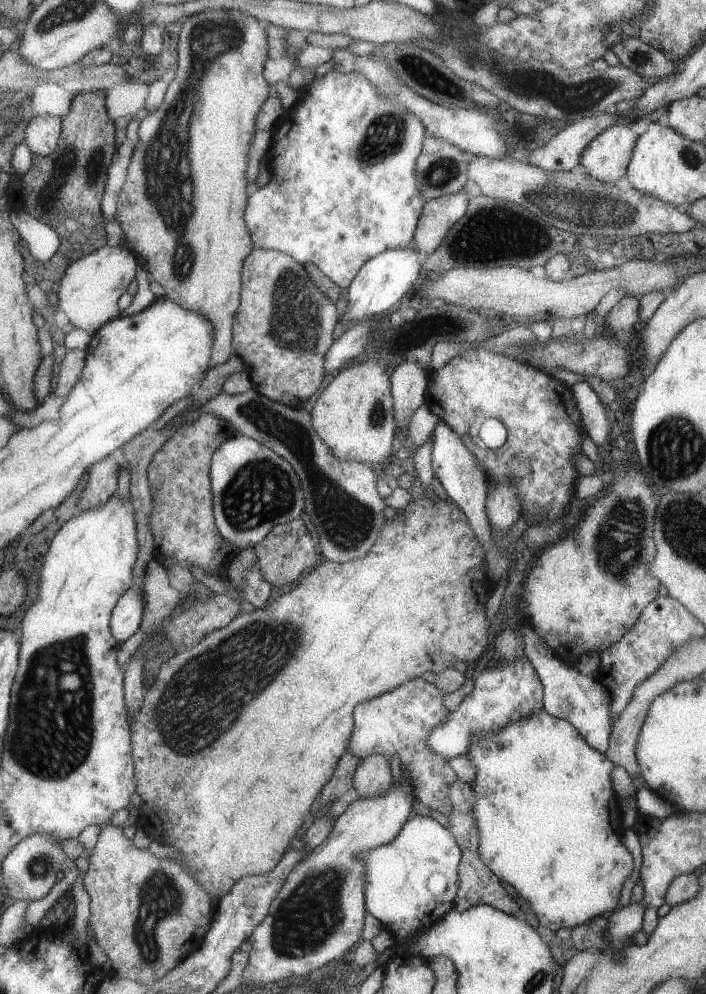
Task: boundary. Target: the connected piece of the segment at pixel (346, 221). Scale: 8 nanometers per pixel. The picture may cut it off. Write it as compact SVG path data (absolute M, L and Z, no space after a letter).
M327 71L321 78L313 77L311 84L303 88L303 100L297 106L281 118L281 123L275 126L275 133L271 139L271 145L265 154L268 170L270 172L269 181L265 186L255 188L247 201L245 210L246 226L250 230L250 238L254 242L254 248L265 248L289 254L295 262L302 265L305 262L315 264L315 268L325 274L331 282L335 282L340 289L346 290L350 282L354 280L355 273L366 264L370 258L383 250L395 250L395 248L405 248L409 246L414 238L414 230L417 228L418 218L422 214L425 204L423 196L418 189L418 176L415 170L415 162L422 152L423 141L426 136L426 126L415 114L403 108L401 104L389 102L389 99L379 96L379 91L372 82L363 74L357 72L335 72Z

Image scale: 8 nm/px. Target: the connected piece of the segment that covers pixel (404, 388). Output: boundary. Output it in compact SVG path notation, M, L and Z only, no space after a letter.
M415 360L401 361L391 371L391 394L394 395L395 428L403 434L407 420L426 400L428 371Z

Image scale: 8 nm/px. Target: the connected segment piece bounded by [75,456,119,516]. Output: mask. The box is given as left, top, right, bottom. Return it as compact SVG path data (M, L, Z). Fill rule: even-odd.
M107 456L91 466L88 479L89 491L87 496L83 496L81 502L76 505L77 514L75 516L87 510L93 510L95 506L105 506L109 502L109 498L117 490L118 472L119 462L113 456Z

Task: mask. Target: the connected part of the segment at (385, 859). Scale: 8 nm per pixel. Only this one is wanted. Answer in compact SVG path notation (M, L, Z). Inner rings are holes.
M412 815L411 820L402 826L401 832L393 841L373 850L363 850L363 854L359 854L359 862L363 862L366 867L364 894L367 914L375 917L382 924L382 928L398 939L400 944L414 933L433 925L454 905L454 896L458 890L461 848L450 831L435 819Z

